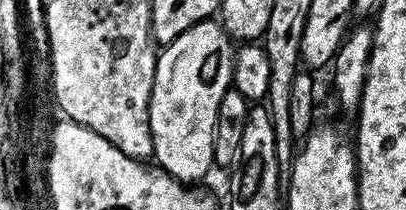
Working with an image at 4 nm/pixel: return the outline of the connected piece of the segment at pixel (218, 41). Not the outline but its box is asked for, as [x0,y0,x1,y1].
[150,18,236,185]

